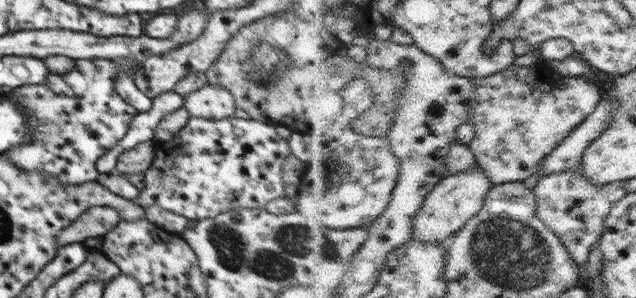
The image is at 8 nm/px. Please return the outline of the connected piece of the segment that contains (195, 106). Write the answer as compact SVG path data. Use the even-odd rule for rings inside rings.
M207 85L187 94L183 106L194 118L223 120L235 113L234 95L223 86Z

